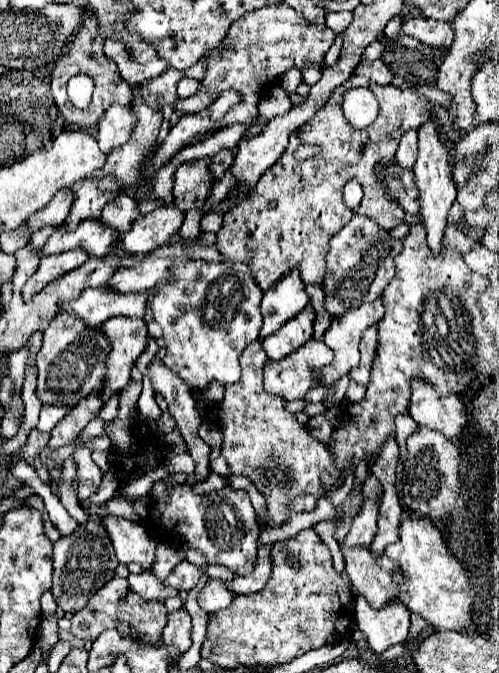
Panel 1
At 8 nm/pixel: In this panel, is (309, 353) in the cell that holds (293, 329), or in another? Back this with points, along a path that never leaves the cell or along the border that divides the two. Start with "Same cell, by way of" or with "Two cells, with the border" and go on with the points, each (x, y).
Two cells, with the border (270, 360), (280, 361), (284, 359), (287, 355), (300, 349), (305, 343), (308, 343), (312, 338)

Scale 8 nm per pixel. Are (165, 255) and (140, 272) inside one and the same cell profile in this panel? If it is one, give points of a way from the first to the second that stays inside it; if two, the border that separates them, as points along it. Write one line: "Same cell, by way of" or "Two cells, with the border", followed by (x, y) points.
Same cell, by way of (153, 257)

